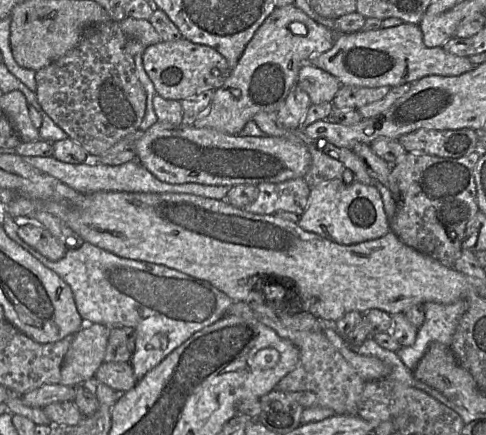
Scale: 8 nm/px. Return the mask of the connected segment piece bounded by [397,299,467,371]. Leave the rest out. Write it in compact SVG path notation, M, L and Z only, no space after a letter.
M460 299L450 304L427 302L424 306L425 319L418 330L415 342L397 351L397 356L411 371L431 343L438 342L451 346L459 320L467 309L467 300Z

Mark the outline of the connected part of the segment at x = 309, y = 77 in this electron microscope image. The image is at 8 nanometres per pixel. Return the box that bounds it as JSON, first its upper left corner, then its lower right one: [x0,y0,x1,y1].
[297,64,342,104]

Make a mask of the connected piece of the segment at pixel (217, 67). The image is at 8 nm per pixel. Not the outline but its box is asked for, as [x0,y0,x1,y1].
[143,38,230,101]

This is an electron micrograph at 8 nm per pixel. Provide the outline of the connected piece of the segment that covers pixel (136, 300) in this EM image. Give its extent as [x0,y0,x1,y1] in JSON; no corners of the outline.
[28,242,235,380]

